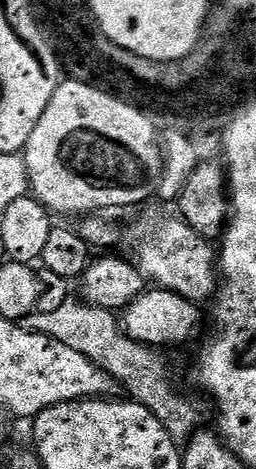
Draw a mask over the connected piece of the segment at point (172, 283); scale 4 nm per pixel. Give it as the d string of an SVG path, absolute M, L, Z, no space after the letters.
M150 209L140 214L131 223L130 230L125 230L124 241L130 244L129 256L133 264L157 288L178 293L195 303L203 303L213 295L218 285L218 277L214 274L214 245L198 234L182 215L174 213Z

